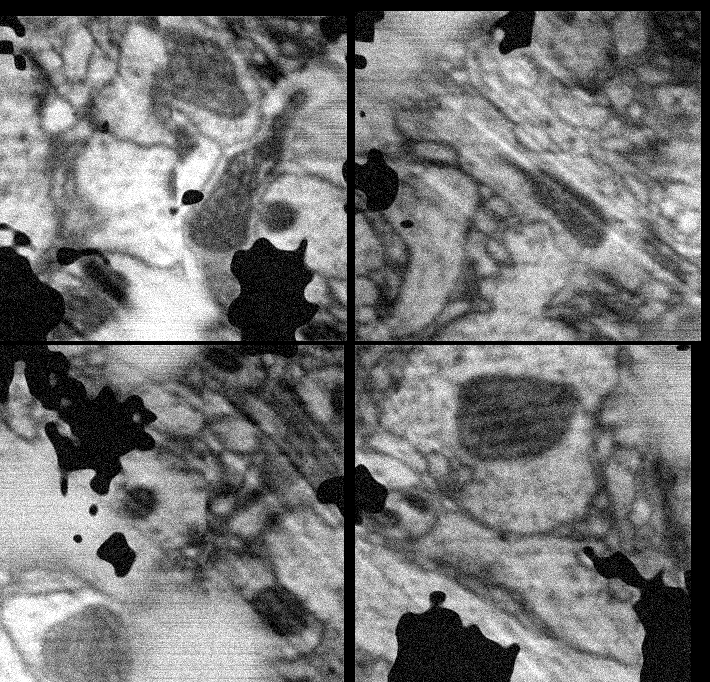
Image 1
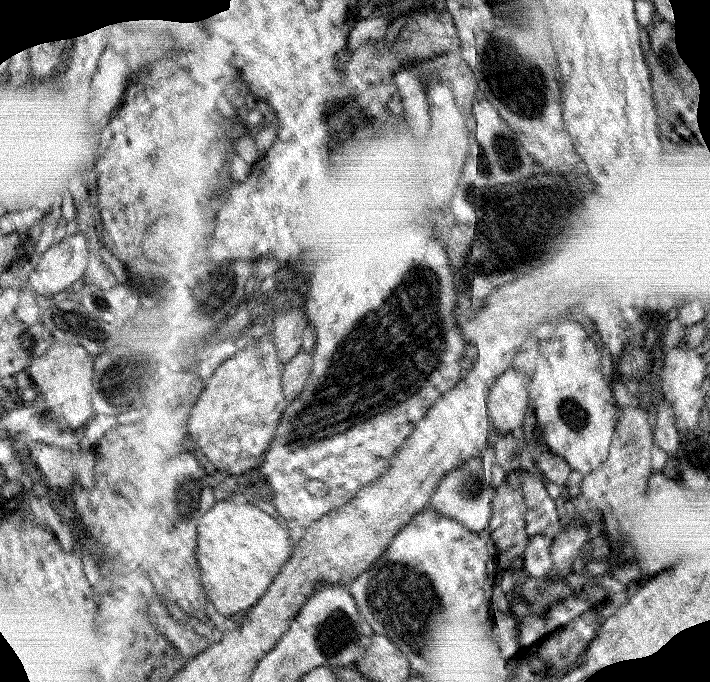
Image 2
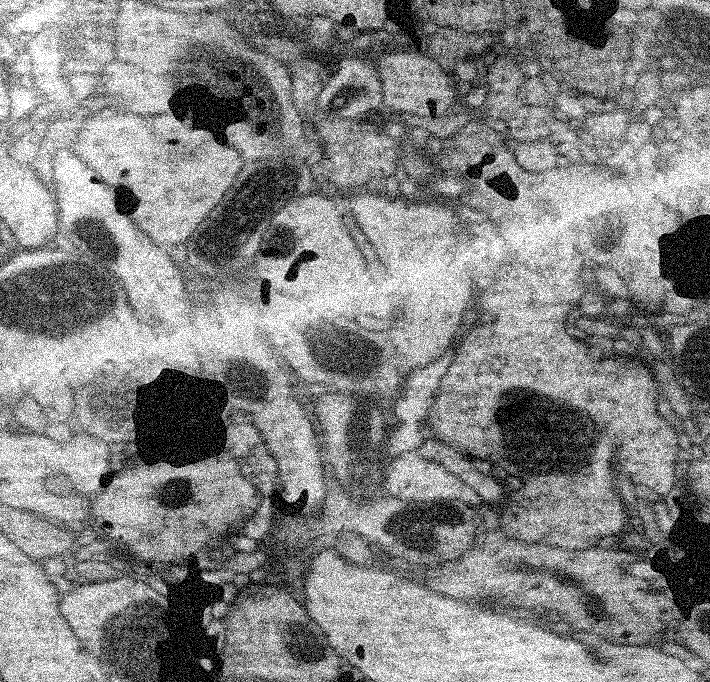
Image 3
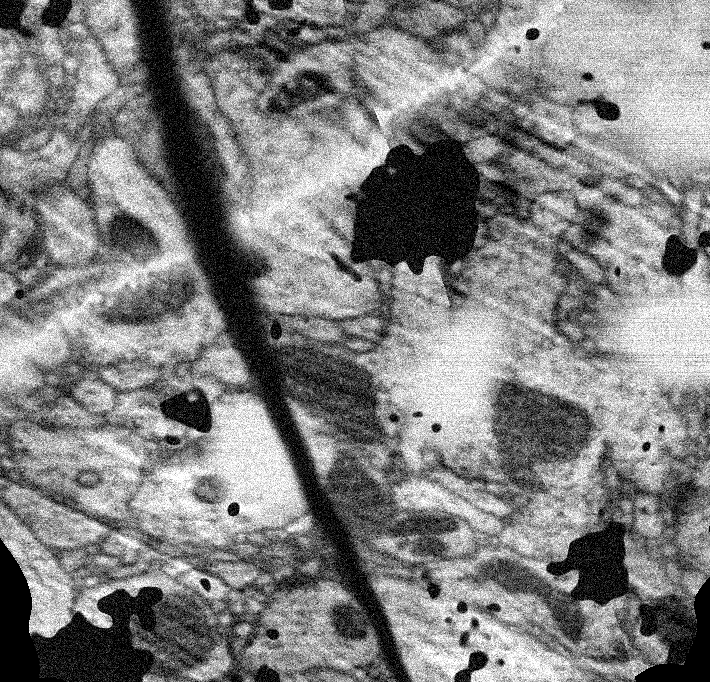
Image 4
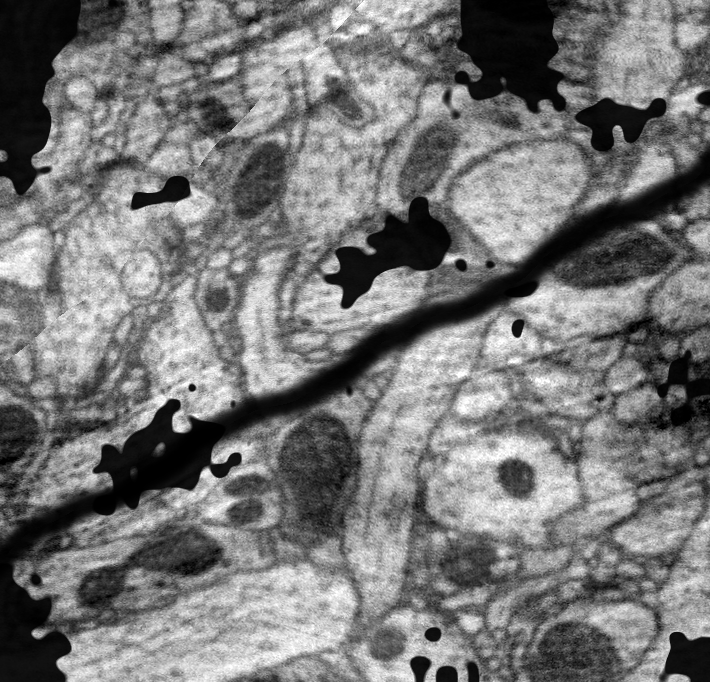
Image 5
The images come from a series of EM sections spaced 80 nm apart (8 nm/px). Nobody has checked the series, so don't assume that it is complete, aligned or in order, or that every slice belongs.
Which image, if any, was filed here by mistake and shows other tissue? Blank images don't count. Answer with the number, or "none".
none

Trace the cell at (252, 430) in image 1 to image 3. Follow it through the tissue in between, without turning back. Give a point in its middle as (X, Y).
(267, 470)

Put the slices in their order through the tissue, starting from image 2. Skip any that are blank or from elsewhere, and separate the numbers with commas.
2, 5, 4, 3, 1

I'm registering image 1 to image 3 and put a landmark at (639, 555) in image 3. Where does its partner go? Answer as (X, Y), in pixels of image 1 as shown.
(609, 548)

